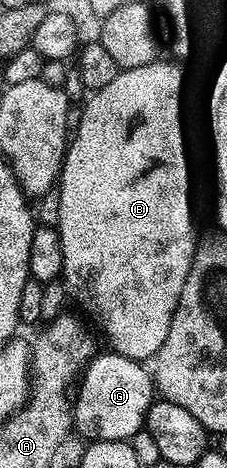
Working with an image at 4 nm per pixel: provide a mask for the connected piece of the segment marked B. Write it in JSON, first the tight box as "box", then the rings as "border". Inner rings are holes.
{"box":[57,60,197,360],"border":[[[156,60],[145,64],[141,68],[129,68],[128,70],[120,70],[116,78],[110,84],[105,84],[105,88],[94,91],[90,95],[91,98],[83,106],[83,115],[79,118],[79,127],[74,127],[73,137],[70,139],[67,147],[67,155],[63,158],[63,170],[59,174],[57,183],[57,194],[59,190],[59,222],[57,221],[57,229],[59,231],[59,239],[61,240],[61,256],[63,257],[63,273],[61,281],[68,299],[71,298],[88,314],[91,318],[99,321],[99,326],[103,329],[103,334],[107,337],[107,346],[112,351],[121,356],[138,359],[151,360],[154,359],[155,353],[161,348],[161,344],[165,344],[165,336],[169,336],[169,324],[173,324],[173,312],[177,308],[177,300],[181,300],[181,288],[185,288],[185,276],[189,276],[189,268],[193,264],[193,256],[197,245],[197,237],[195,238],[195,218],[191,215],[191,166],[187,163],[187,142],[183,139],[183,76],[173,66],[162,60]]]}

